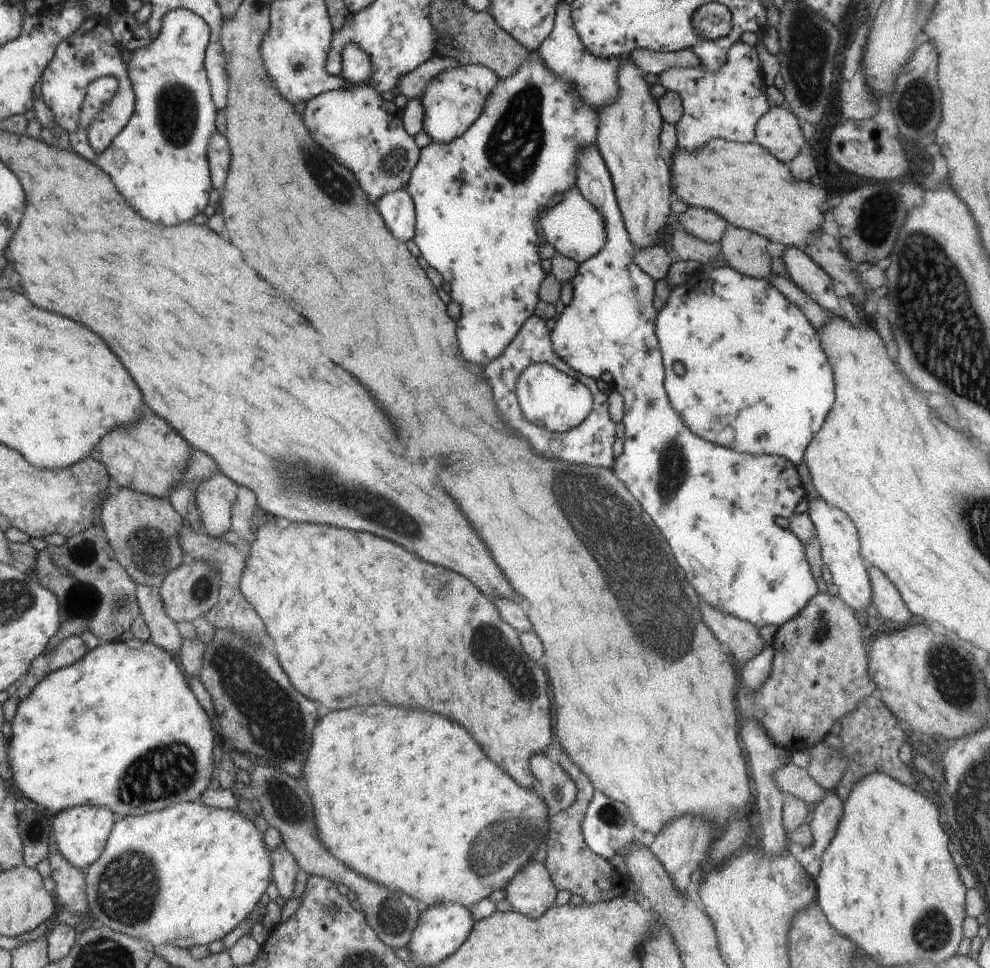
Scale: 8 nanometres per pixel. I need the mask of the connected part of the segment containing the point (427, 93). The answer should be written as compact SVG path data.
M479 64L460 65L434 76L418 98L424 107L424 132L438 144L448 144L462 136L482 114L485 100L498 81L495 72Z

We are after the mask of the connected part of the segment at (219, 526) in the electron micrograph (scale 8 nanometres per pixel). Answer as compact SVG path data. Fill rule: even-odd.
M221 472L207 481L204 481L197 490L198 507L200 511L201 524L203 532L215 539L222 539L222 536L231 530L232 526L232 507L237 497L236 484L232 480L228 480Z

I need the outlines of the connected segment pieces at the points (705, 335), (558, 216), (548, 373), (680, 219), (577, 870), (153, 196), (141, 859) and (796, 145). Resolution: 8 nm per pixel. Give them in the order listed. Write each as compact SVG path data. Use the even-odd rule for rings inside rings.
M701 266L694 271L690 278L684 283L674 287L667 300L666 306L657 313L655 324L655 335L657 336L663 367L665 368L664 388L672 408L680 415L688 430L711 442L739 453L751 455L778 455L791 460L795 466L805 462L804 453L814 434L820 430L826 414L830 412L834 404L834 376L830 370L830 364L826 360L826 353L821 347L817 330L804 316L804 313L792 304L775 286L767 280L757 279L743 275L729 266L708 268ZM681 362L685 366L685 374L680 377L674 373L672 364Z
M574 185L562 193L562 200L549 205L542 213L542 236L554 246L556 253L578 264L596 256L604 248L607 236L604 217L586 200Z
M546 363L530 365L520 373L516 394L524 416L532 424L553 433L563 433L578 426L586 420L593 407L592 393L585 384Z
M690 207L677 215L677 224L688 234L706 243L720 243L724 231L732 225L718 213L698 207Z
M566 752L562 755L560 765L564 772L575 782L578 794L574 804L557 812L549 818L549 833L547 834L547 856L543 865L549 872L556 890L568 890L571 894L582 896L586 903L597 903L624 897L628 882L624 875L610 865L609 861L595 852L585 843L581 822L586 809L593 797L595 788L587 774L584 774L578 766L571 761Z
M178 9L164 15L160 34L148 46L132 51L126 64L136 101L134 114L128 124L101 154L96 154L90 147L86 129L119 87L115 76L103 76L88 84L80 109L79 127L68 133L72 150L101 168L112 179L116 190L128 200L128 204L154 224L176 226L182 222L190 222L208 206L213 186L208 170L207 148L208 140L216 134L216 105L211 97L211 86L204 65L210 37L208 25L192 11Z
M188 802L188 804L176 804L176 806L166 807L162 812L152 812L144 814L138 818L117 818L111 828L106 846L100 855L100 858L93 862L85 875L86 881L86 898L89 904L90 916L97 921L98 925L107 926L114 932L131 936L135 939L144 939L151 942L154 946L168 943L174 946L188 950L192 946L208 946L216 940L223 940L224 936L231 930L234 930L240 922L246 920L247 916L254 910L256 903L260 902L262 894L267 892L269 884L272 882L271 855L264 842L264 834L260 835L260 827L250 822L246 817L240 815L238 810L234 809L215 809L207 807L198 802ZM146 870L148 874L154 876L154 884L146 884Z
M786 106L773 107L756 123L754 142L787 165L806 149L799 121Z

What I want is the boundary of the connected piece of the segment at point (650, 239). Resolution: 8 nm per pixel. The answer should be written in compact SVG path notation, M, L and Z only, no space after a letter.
M630 58L622 59L617 80L619 93L612 104L598 110L595 142L610 172L621 217L636 251L653 247L663 239L672 212L669 198L673 193L669 183L671 168L660 142L664 119L643 76Z

